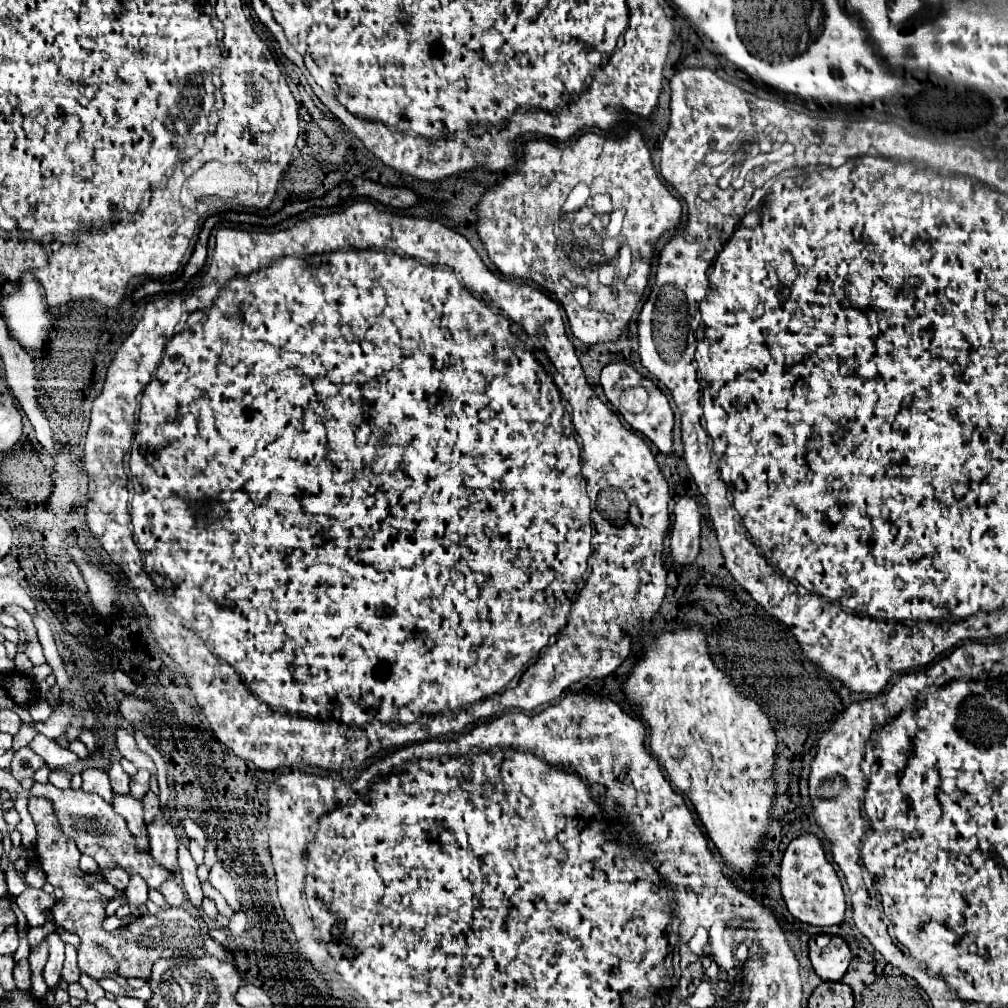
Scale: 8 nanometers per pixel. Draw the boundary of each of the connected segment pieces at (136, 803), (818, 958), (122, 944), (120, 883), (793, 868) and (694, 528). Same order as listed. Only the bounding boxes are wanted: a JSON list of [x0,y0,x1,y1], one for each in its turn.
[[112,794,148,850],[810,936,852,982],[28,798,234,980],[104,868,130,890],[780,834,846,926],[670,496,700,564]]

